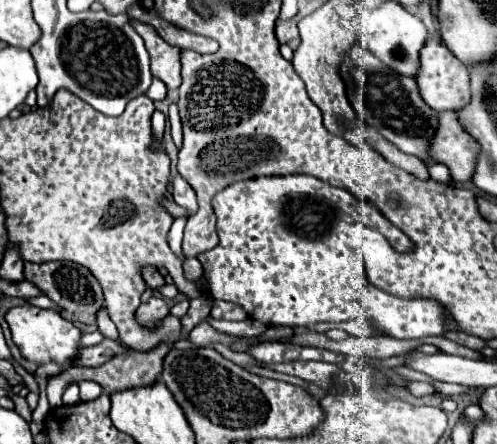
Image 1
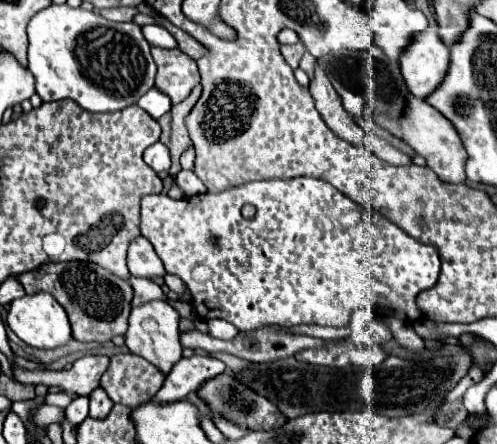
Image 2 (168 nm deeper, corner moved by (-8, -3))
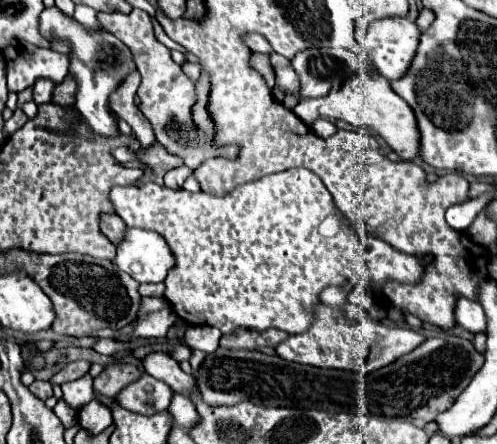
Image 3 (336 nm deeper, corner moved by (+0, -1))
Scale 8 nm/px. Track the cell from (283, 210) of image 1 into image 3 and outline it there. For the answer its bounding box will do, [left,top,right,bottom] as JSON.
[108,168,428,334]

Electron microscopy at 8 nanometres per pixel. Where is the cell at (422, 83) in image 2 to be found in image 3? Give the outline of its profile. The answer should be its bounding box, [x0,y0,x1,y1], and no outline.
[364,16,420,80]

